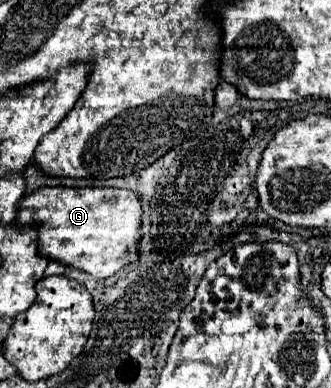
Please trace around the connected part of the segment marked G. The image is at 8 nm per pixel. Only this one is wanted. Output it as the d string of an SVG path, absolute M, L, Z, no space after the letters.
M40 188L34 194L28 194L18 204L18 222L30 224L40 222L40 254L50 260L58 260L66 266L74 266L90 272L94 278L114 276L122 266L136 262L140 258L140 228L142 228L142 206L140 196L126 188Z

